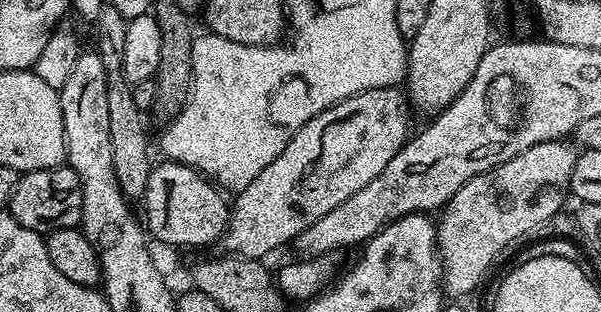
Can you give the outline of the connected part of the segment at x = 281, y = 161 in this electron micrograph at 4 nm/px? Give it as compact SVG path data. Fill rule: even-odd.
M385 87L384 89L368 89L359 95L348 97L328 109L324 109L308 125L304 125L284 145L284 153L272 161L242 191L233 196L230 208L230 220L226 222L226 231L220 243L226 246L225 250L232 255L241 255L244 259L265 260L265 255L273 253L277 247L293 244L296 236L308 225L320 221L324 213L332 213L340 201L348 201L352 193L357 193L384 170L384 165L396 157L396 153L404 146L406 140L411 138L410 115L412 108L407 96L398 87Z

